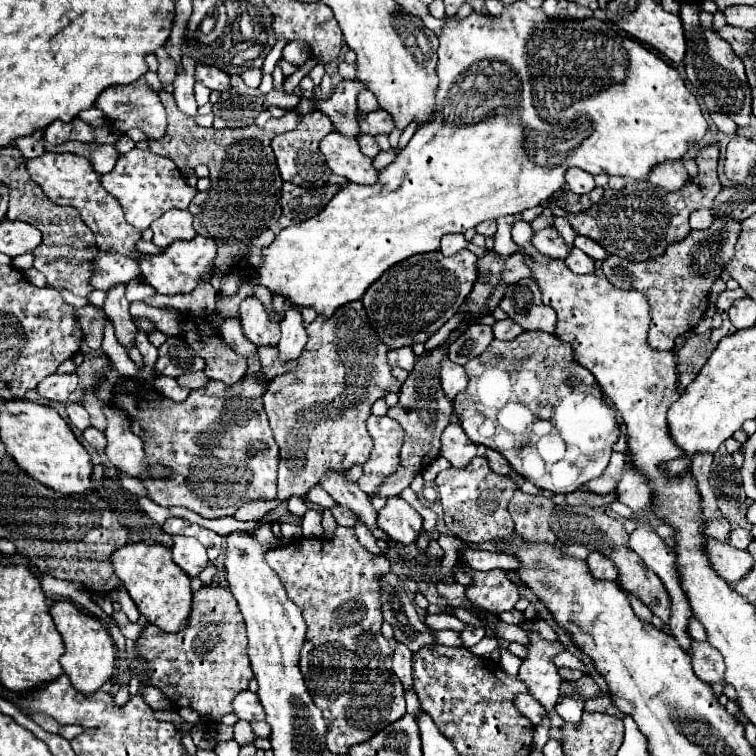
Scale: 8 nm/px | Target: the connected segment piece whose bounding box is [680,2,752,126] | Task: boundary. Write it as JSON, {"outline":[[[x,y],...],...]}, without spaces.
{"outline":[[[682,2],[680,4],[680,20],[686,36],[686,78],[696,88],[696,92],[702,96],[708,110],[722,112],[728,118],[732,118],[738,126],[748,126],[752,120],[750,114],[750,86],[746,82],[744,64],[742,60],[732,52],[732,48],[722,40],[714,30],[708,30],[698,20],[698,4],[696,2]]]}

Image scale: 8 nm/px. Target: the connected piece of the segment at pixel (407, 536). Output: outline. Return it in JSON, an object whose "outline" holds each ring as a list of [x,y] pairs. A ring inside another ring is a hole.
{"outline":[[[400,496],[388,498],[388,504],[378,512],[378,526],[400,544],[416,544],[422,534],[422,516]]]}

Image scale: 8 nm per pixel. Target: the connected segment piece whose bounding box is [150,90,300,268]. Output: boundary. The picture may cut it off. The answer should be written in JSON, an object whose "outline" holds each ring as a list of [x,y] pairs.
{"outline":[[[158,92],[160,102],[168,114],[168,128],[162,140],[152,140],[150,150],[158,156],[170,158],[178,168],[192,168],[196,164],[206,164],[210,168],[210,188],[198,192],[190,202],[190,212],[194,216],[194,230],[200,236],[214,238],[216,242],[216,268],[230,268],[238,262],[252,238],[268,230],[280,216],[280,192],[282,178],[278,166],[254,166],[256,162],[268,162],[270,158],[270,138],[294,130],[300,114],[288,110],[282,118],[270,118],[264,126],[246,128],[202,128],[196,124],[194,116],[186,116],[178,110],[174,96],[170,92]]]}

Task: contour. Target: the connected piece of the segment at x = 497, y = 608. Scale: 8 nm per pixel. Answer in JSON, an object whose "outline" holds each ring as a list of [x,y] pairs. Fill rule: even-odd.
{"outline":[[[504,570],[472,572],[472,578],[474,584],[466,588],[466,596],[486,612],[500,614],[504,610],[512,610],[520,598],[518,588],[508,580]]]}

